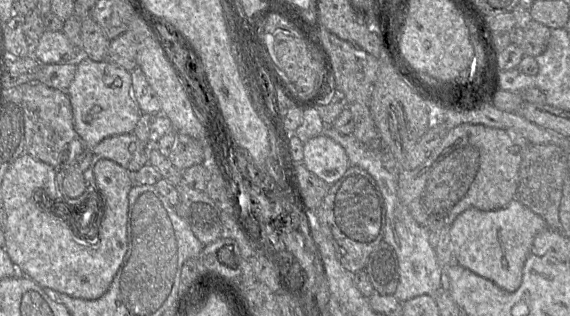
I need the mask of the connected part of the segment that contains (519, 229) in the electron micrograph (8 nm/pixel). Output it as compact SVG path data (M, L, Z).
M516 198L497 210L467 209L456 217L450 229L454 262L507 292L515 292L522 283L523 266L532 253L533 240L546 229L545 220Z

